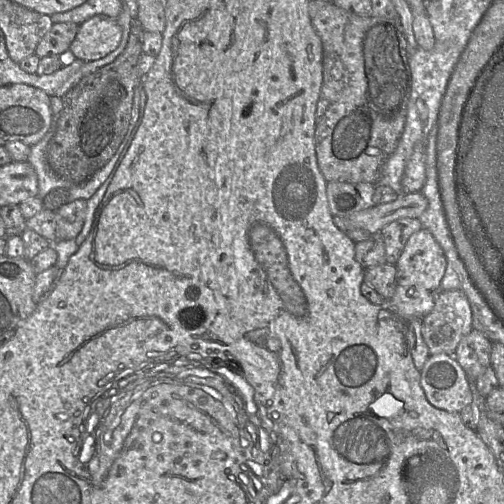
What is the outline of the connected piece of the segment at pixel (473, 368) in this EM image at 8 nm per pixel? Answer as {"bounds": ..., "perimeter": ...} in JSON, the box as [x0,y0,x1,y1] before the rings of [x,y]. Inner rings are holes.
{"bounds":[453,329,492,383],"perimeter":[[[476,329],[459,342],[453,356],[464,369],[470,383],[491,366],[491,345],[492,342]]]}

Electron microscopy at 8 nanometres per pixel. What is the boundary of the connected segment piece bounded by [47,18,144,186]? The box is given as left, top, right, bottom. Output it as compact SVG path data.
M134 18L124 51L110 64L82 78L62 97L62 110L56 122L55 132L47 147L47 161L52 172L71 185L84 185L116 154L123 142L132 118L133 96L142 83L138 71L138 59L143 53L144 29Z

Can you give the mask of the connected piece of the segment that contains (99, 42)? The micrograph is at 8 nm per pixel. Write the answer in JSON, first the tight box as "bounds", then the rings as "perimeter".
{"bounds":[70,15,122,62],"perimeter":[[[95,15],[79,25],[70,45],[70,57],[83,62],[101,59],[120,44],[122,28],[114,18]]]}

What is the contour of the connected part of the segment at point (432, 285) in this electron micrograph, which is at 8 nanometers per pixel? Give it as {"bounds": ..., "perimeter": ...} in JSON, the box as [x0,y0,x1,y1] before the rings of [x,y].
{"bounds":[387,228,446,320],"perimeter":[[[421,228],[409,237],[395,266],[396,289],[387,303],[406,320],[422,319],[433,309],[436,297],[442,291],[441,281],[446,270],[443,249],[427,229]]]}

